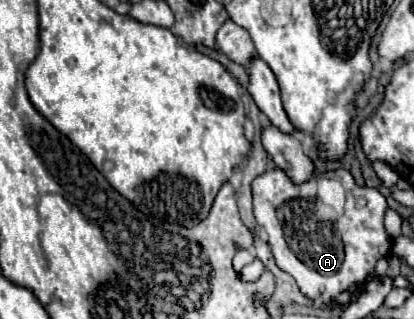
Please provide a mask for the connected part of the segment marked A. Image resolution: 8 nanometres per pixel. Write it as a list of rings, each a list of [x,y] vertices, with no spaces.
[[[275,168],[251,182],[253,212],[257,224],[267,234],[277,266],[297,280],[305,296],[311,300],[323,298],[323,302],[331,302],[339,292],[363,282],[373,272],[375,262],[391,254],[391,238],[383,226],[383,214],[387,210],[385,196],[377,188],[357,186],[353,176],[343,168],[335,170],[335,178],[345,186],[345,208],[331,236],[313,234],[307,226],[307,200],[315,200],[317,196],[315,178],[295,184],[281,168]]]

